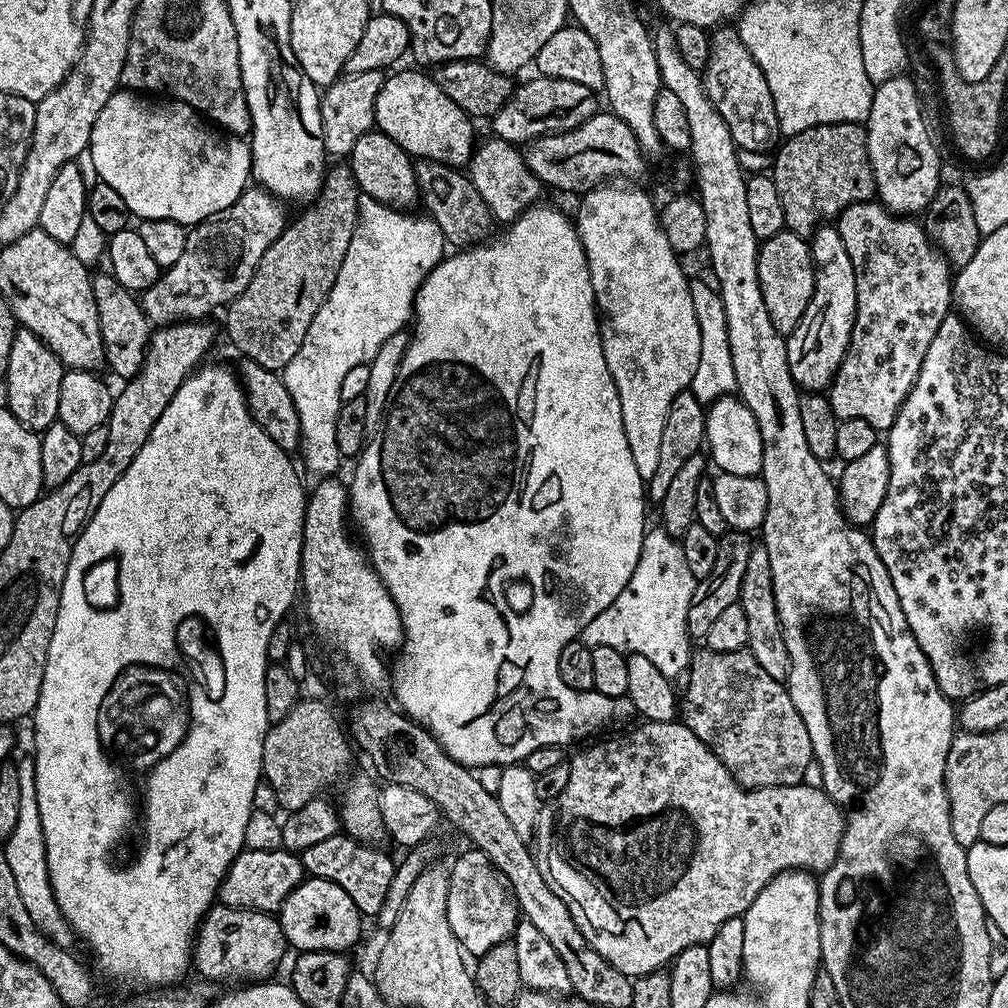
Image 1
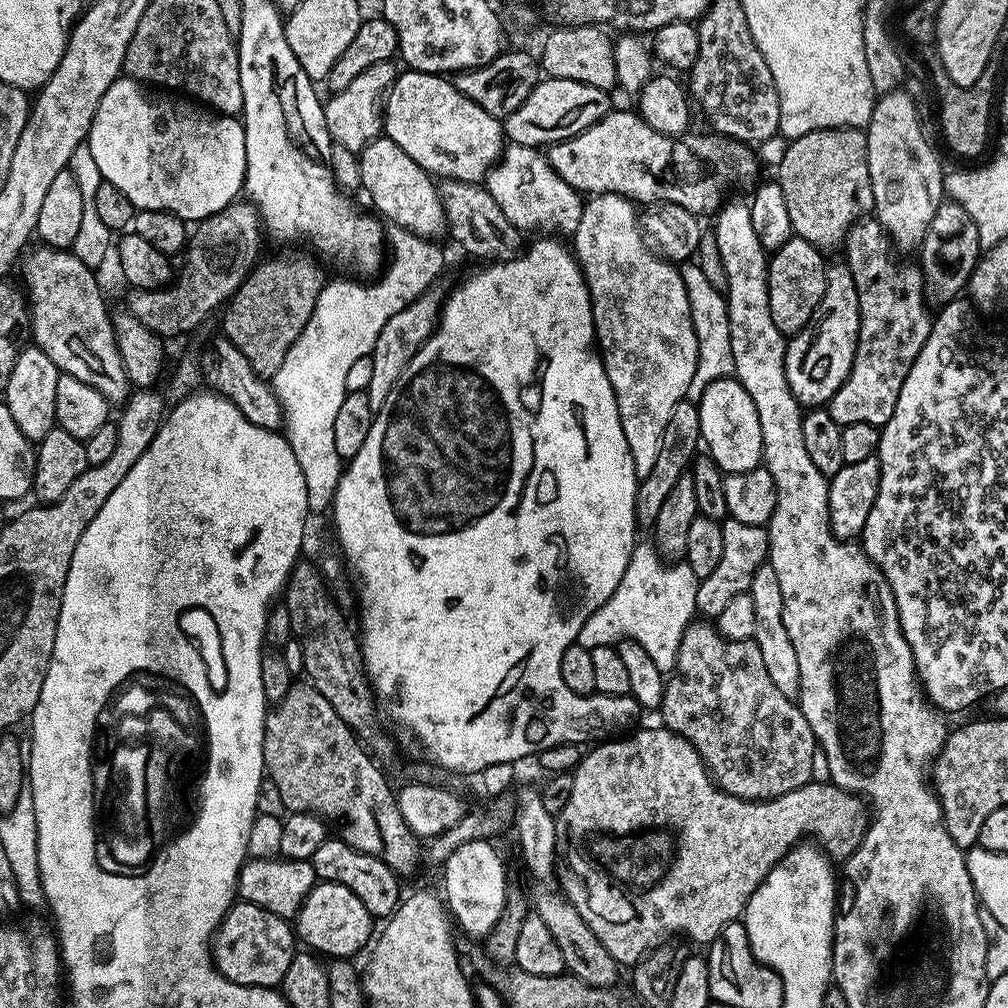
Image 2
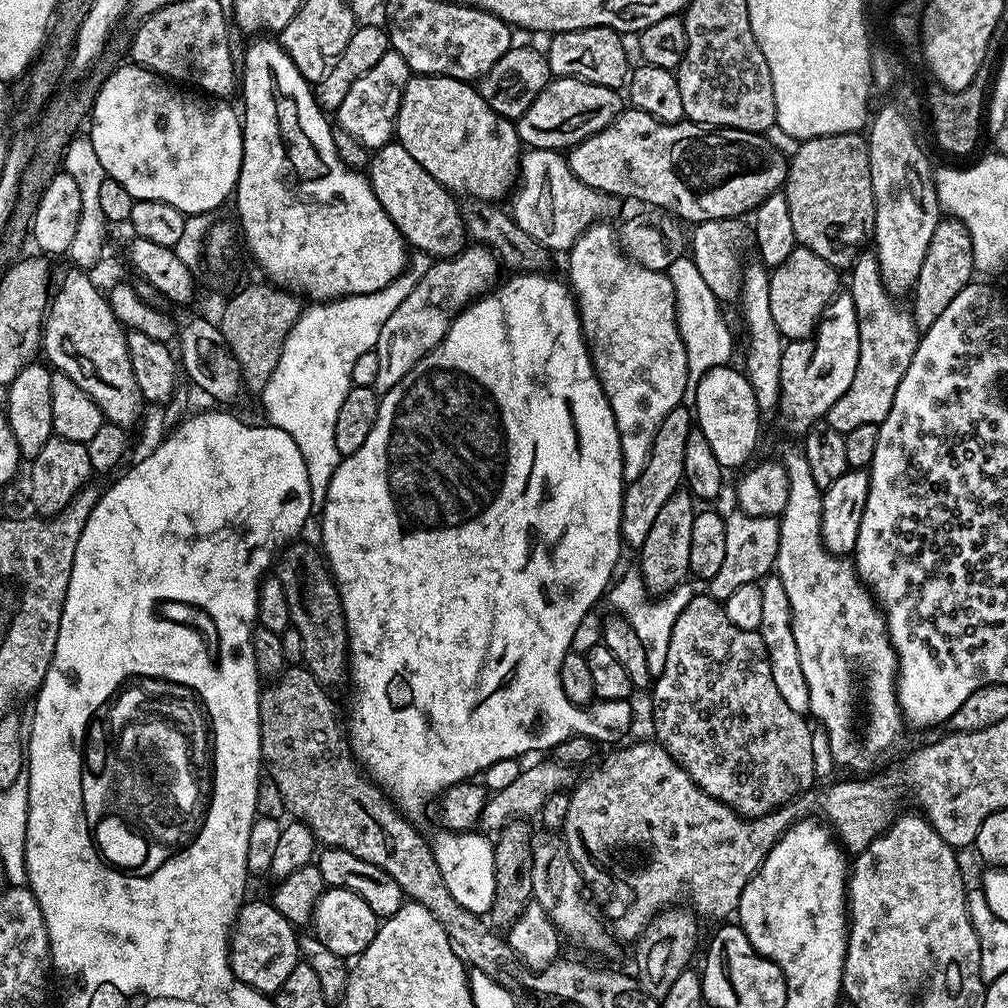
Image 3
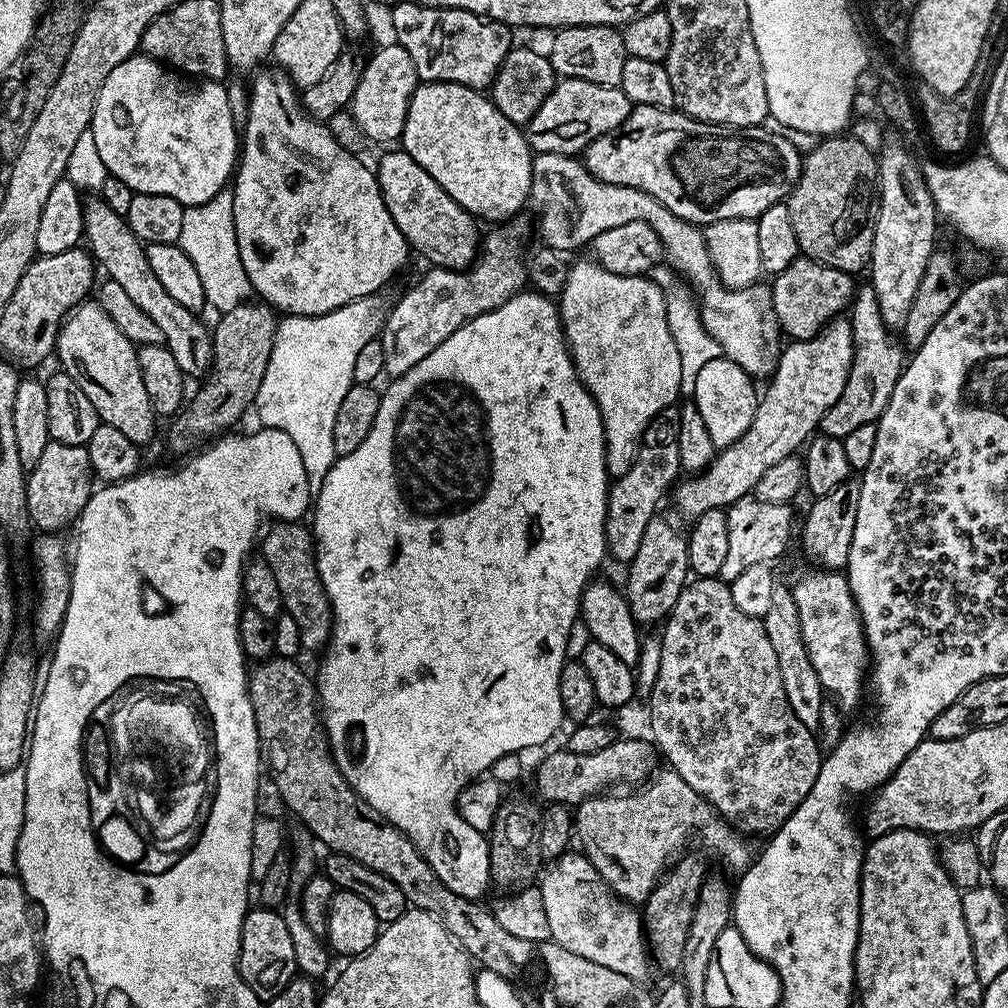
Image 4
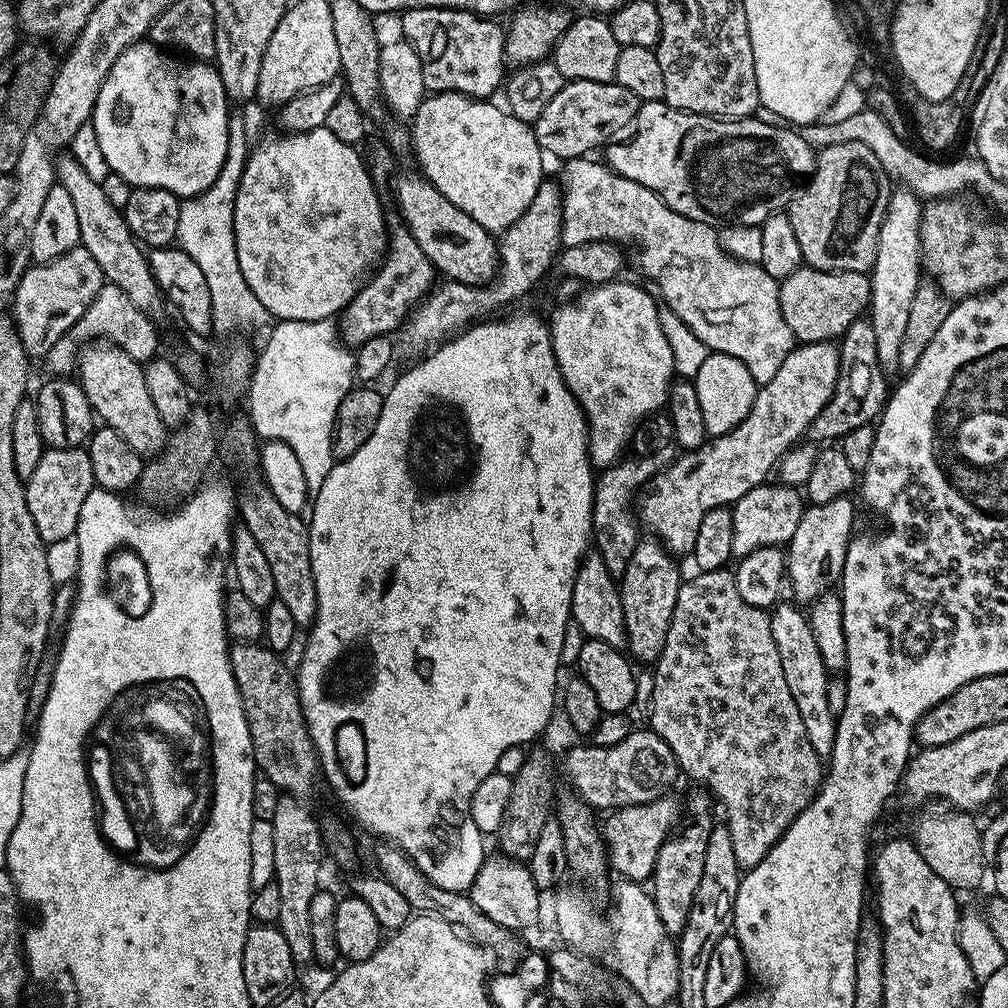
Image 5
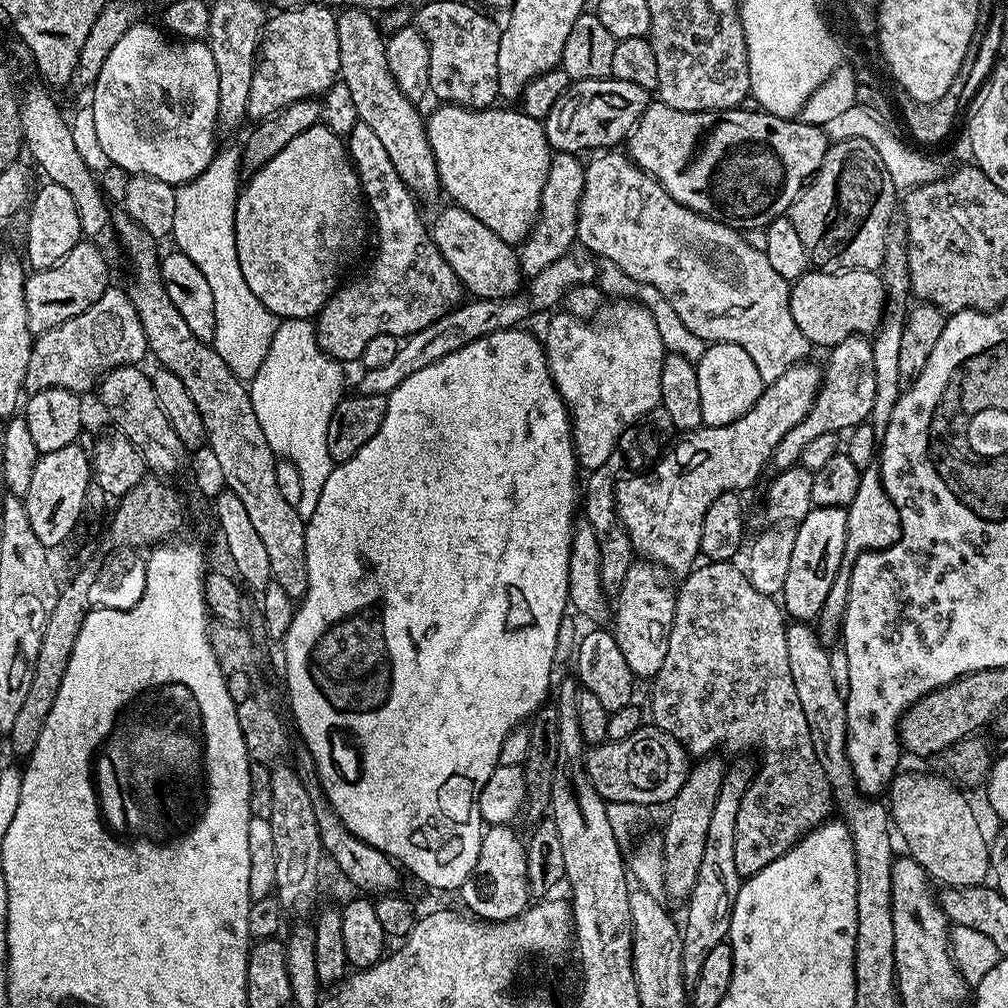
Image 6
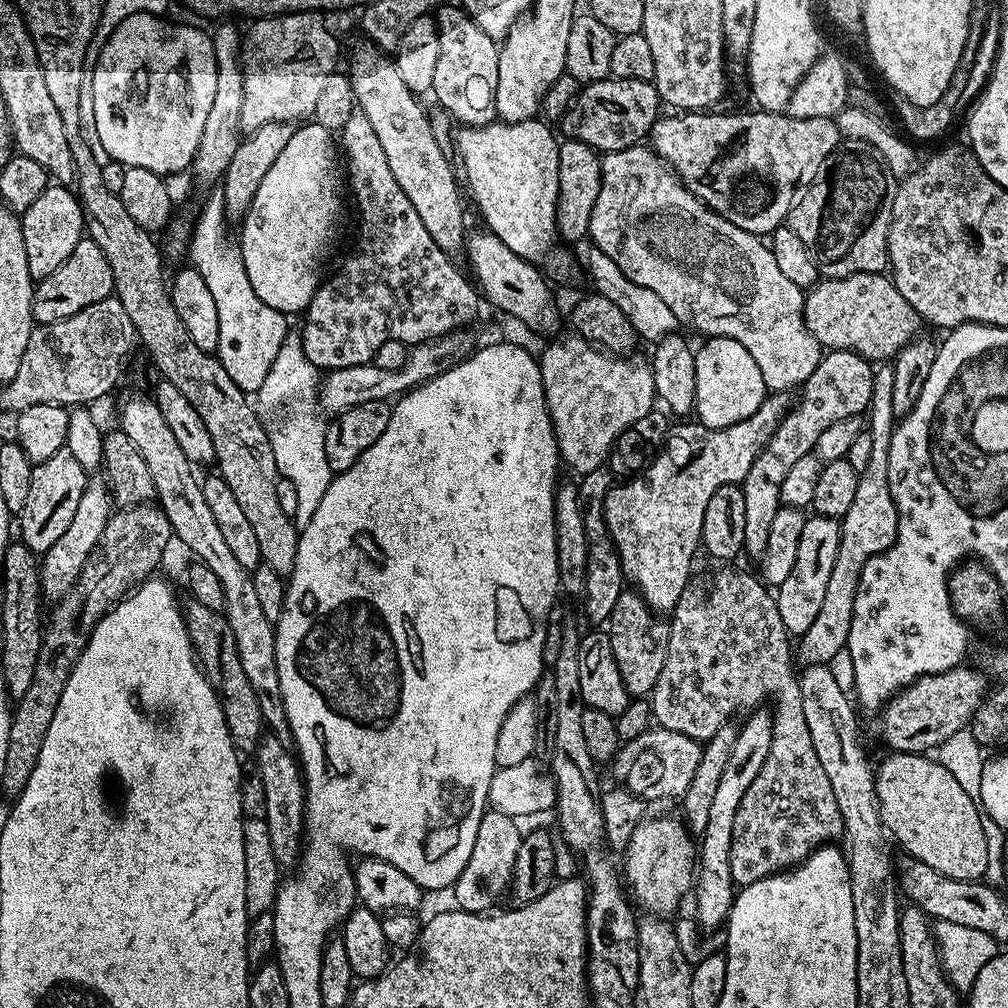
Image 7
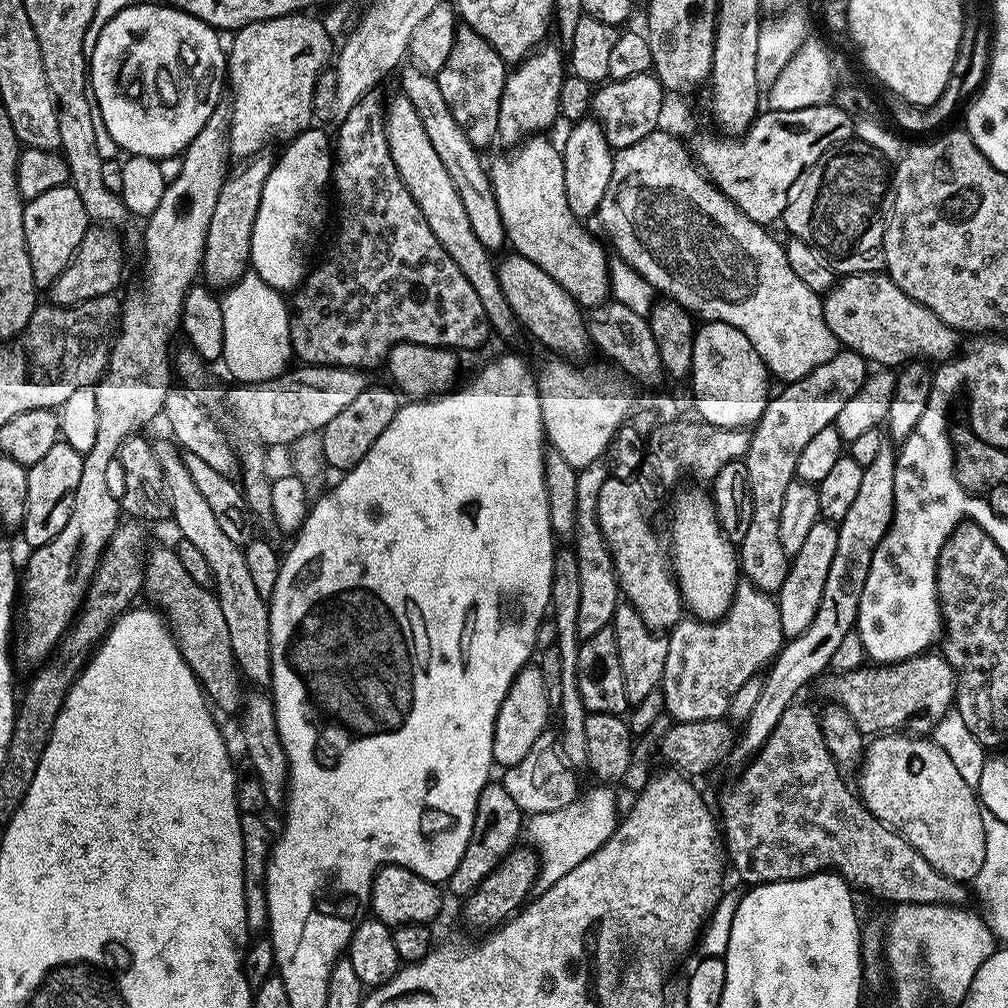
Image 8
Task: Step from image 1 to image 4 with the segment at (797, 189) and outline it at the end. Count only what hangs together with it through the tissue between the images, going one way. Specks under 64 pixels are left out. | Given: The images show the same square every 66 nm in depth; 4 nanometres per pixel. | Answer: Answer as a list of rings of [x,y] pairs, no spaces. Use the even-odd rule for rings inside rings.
[[[837,134],[824,139],[812,152],[802,160],[802,171],[798,182],[786,197],[790,210],[790,222],[794,222],[794,235],[798,238],[801,253],[809,260],[817,260],[831,268],[837,268],[849,274],[865,271],[872,258],[874,242],[874,205],[878,200],[878,181],[880,165],[875,151],[862,142],[855,140],[851,134]]]

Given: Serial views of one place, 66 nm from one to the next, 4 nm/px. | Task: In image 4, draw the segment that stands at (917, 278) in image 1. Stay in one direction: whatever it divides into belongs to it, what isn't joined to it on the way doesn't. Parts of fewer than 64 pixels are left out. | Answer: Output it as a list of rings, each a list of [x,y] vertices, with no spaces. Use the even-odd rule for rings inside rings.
[[[872,287],[855,289],[854,299],[850,305],[850,319],[854,338],[854,358],[846,390],[842,390],[842,398],[838,398],[838,402],[834,402],[834,406],[830,406],[830,410],[826,410],[826,414],[820,420],[819,431],[825,436],[842,438],[857,426],[875,424],[886,410],[890,394],[894,394],[894,386],[906,363],[905,349],[888,337],[891,336],[890,330],[886,322],[882,322],[882,310],[878,310],[878,298]]]

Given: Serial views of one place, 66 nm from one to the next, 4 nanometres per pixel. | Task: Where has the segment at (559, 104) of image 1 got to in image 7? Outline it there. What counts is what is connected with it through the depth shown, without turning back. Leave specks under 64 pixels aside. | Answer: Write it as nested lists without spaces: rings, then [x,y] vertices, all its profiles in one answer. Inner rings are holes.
[[[609,78],[607,80],[595,80],[593,84],[585,84],[581,87],[575,104],[572,105],[567,116],[562,121],[562,127],[568,131],[567,135],[574,140],[596,149],[597,153],[617,152],[634,147],[641,143],[651,133],[652,126],[661,115],[662,101],[655,83],[650,80],[618,80]]]

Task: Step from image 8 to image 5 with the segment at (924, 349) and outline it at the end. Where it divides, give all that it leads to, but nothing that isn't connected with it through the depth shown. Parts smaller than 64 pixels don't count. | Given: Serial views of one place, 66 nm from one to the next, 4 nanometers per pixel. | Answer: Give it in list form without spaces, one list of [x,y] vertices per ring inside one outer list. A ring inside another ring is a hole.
[[[801,266],[794,274],[780,281],[782,318],[786,318],[786,326],[790,326],[797,341],[806,344],[823,340],[832,342],[843,337],[844,331],[869,311],[868,296],[870,293],[872,293],[872,281],[863,272],[823,272],[817,268]]]

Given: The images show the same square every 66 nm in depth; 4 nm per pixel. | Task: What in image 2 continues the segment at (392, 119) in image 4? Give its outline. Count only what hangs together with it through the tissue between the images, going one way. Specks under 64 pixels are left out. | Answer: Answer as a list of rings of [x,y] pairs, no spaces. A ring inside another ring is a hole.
[[[392,60],[378,62],[378,66],[370,66],[370,70],[362,70],[362,74],[358,74],[358,78],[354,78],[354,82],[346,86],[346,90],[327,97],[324,104],[324,117],[333,144],[341,144],[346,146],[346,150],[358,154],[369,142],[381,135],[384,127],[386,93],[398,75],[398,68],[394,65]]]

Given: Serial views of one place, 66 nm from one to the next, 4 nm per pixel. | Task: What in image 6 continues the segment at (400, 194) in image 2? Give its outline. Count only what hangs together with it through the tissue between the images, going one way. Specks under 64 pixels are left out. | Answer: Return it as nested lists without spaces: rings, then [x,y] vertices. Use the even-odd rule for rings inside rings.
[[[447,207],[430,220],[430,231],[442,258],[446,258],[461,285],[481,300],[506,300],[521,291],[522,273],[517,249],[498,238],[490,226],[482,226],[482,222],[465,208]]]

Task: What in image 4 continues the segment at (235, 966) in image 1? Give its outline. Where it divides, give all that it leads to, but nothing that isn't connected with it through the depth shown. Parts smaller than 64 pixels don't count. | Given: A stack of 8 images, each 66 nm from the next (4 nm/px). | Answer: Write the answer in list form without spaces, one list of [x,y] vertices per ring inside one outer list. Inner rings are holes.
[[[263,906],[249,907],[242,922],[240,939],[240,976],[246,982],[246,986],[254,990],[259,1000],[267,1002],[282,994],[282,990],[297,974],[294,946],[290,939],[290,930],[286,930],[283,915],[279,911]]]

